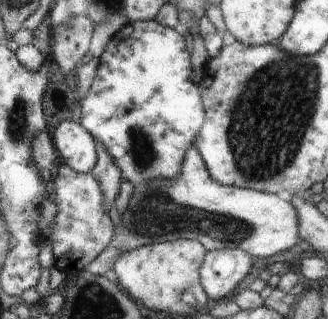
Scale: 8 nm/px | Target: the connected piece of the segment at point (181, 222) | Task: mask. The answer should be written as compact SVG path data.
M195 145L190 146L185 155L180 177L172 181L158 179L146 184L144 188L134 189L127 208L120 213L119 218L119 225L114 226L114 237L110 239L106 249L91 263L90 271L94 275L104 276L106 271L112 271L114 263L118 263L122 255L136 251L138 247L152 245L152 243L172 242L177 239L198 240L204 244L206 251L240 248L254 257L270 257L301 242L297 208L290 203L287 196L218 183Z

